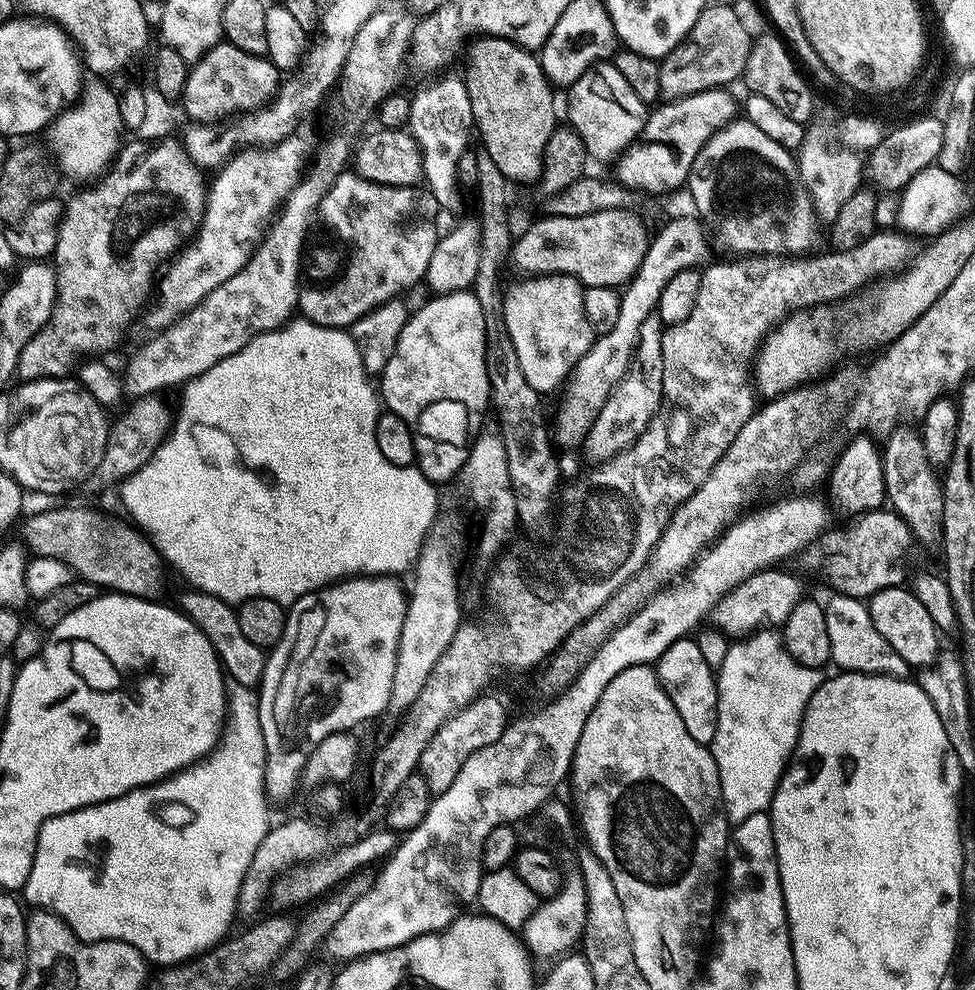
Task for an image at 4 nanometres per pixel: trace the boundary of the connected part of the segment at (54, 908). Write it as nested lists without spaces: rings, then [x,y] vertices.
[[[233,687],[226,696],[226,727],[220,733],[220,739],[216,742],[216,747],[212,749],[210,755],[205,755],[201,760],[197,760],[195,764],[189,764],[186,768],[181,768],[179,772],[175,772],[173,776],[167,776],[165,780],[160,780],[157,784],[147,784],[144,788],[135,788],[133,792],[128,792],[124,796],[119,796],[113,800],[107,800],[101,804],[95,804],[94,806],[86,806],[85,808],[79,808],[73,812],[67,812],[61,816],[52,816],[47,822],[40,827],[40,833],[38,834],[38,842],[36,843],[36,853],[34,854],[34,862],[32,863],[32,869],[30,870],[30,878],[24,884],[22,889],[22,896],[29,905],[35,906],[37,909],[48,909],[55,915],[58,915],[68,924],[73,934],[82,941],[97,941],[97,940],[121,940],[124,943],[129,943],[130,946],[134,946],[144,956],[148,962],[160,964],[156,966],[171,966],[181,963],[186,960],[193,959],[200,955],[201,952],[207,952],[208,949],[214,945],[219,944],[221,940],[225,939],[229,935],[228,927],[232,924],[232,919],[238,916],[238,905],[240,903],[240,887],[242,886],[242,880],[246,878],[246,870],[250,866],[250,858],[254,858],[254,850],[258,850],[258,846],[262,842],[262,838],[266,838],[270,827],[270,821],[268,821],[268,807],[270,807],[270,801],[268,794],[264,789],[264,771],[266,770],[266,742],[260,736],[260,719],[258,718],[258,703],[254,702],[254,692],[250,688]]]

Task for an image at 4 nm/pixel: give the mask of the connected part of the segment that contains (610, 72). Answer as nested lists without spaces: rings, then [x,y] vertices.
[[[611,62],[593,64],[572,83],[566,94],[568,94],[567,123],[576,131],[578,138],[582,138],[589,157],[593,161],[606,160],[612,155],[615,157],[643,133],[644,122],[647,120],[650,111],[649,105],[644,104],[642,98],[638,98],[638,94],[634,94],[634,90],[630,90],[626,78],[622,78],[622,74],[618,74],[618,70]]]

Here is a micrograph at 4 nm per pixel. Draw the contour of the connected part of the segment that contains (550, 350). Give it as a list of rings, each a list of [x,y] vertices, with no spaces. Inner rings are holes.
[[[536,274],[522,278],[517,284],[507,285],[504,292],[504,317],[510,342],[514,342],[514,354],[518,354],[518,366],[522,366],[522,378],[541,394],[555,393],[567,378],[571,369],[583,355],[591,350],[594,333],[584,309],[584,285],[573,276],[561,274]]]

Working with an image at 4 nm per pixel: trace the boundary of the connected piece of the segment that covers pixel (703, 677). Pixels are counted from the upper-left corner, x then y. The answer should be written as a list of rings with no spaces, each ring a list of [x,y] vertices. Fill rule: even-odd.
[[[692,638],[673,640],[656,661],[654,667],[656,676],[660,680],[662,690],[674,702],[674,710],[686,726],[686,734],[694,738],[694,742],[711,745],[716,729],[716,707],[718,706],[718,694],[716,693],[716,672],[708,665],[704,652],[695,644]]]

